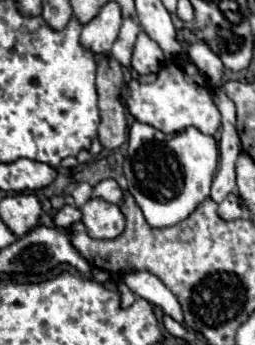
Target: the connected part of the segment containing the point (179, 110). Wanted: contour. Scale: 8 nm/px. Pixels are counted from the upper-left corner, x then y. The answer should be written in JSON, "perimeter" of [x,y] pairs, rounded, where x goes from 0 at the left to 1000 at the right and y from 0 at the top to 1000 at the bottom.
{"perimeter":[[[702,171],[686,177],[686,188],[702,200],[671,200],[663,188],[647,188],[624,206],[624,223],[608,241],[561,246],[529,229],[506,241],[506,258],[514,258],[514,275],[498,287],[506,328],[537,351],[600,362],[639,386],[694,386],[757,362],[804,391],[843,391],[843,380],[867,362],[867,333],[835,299],[827,264],[812,258],[796,223],[780,217],[773,194],[741,171]]]}

